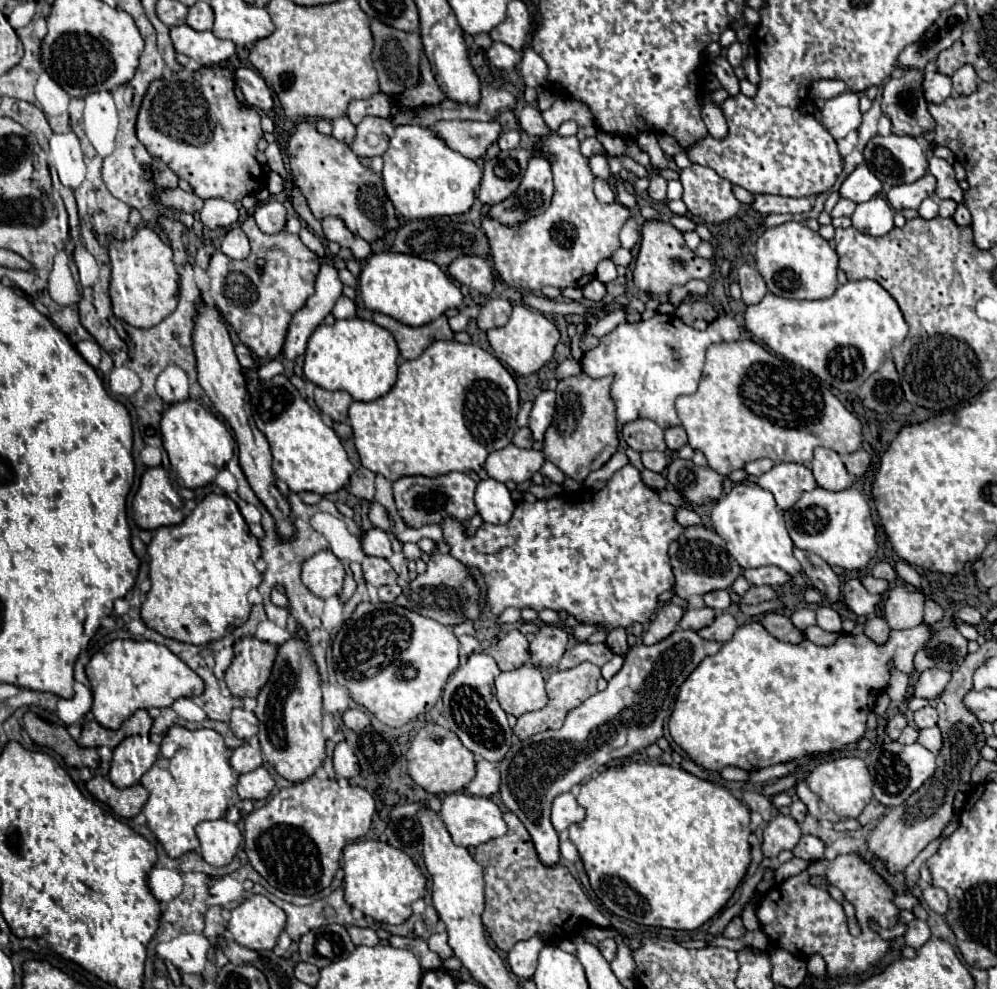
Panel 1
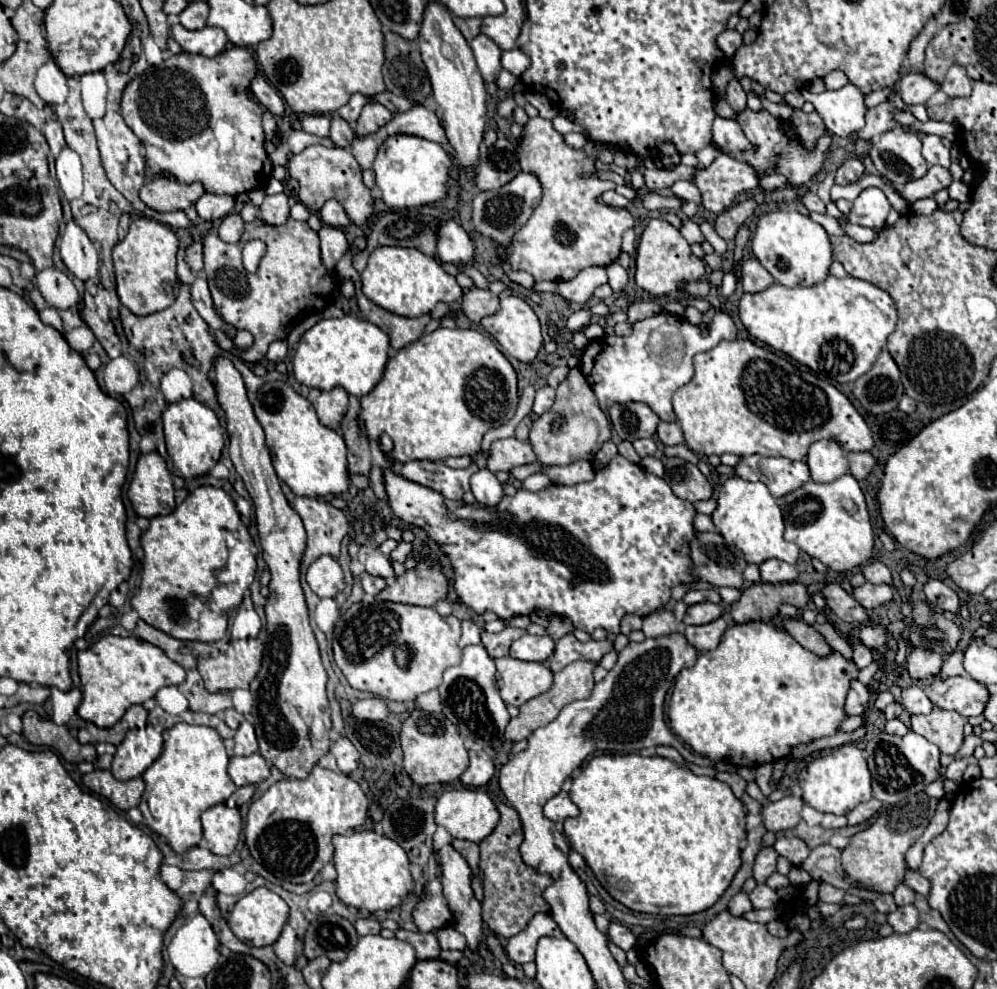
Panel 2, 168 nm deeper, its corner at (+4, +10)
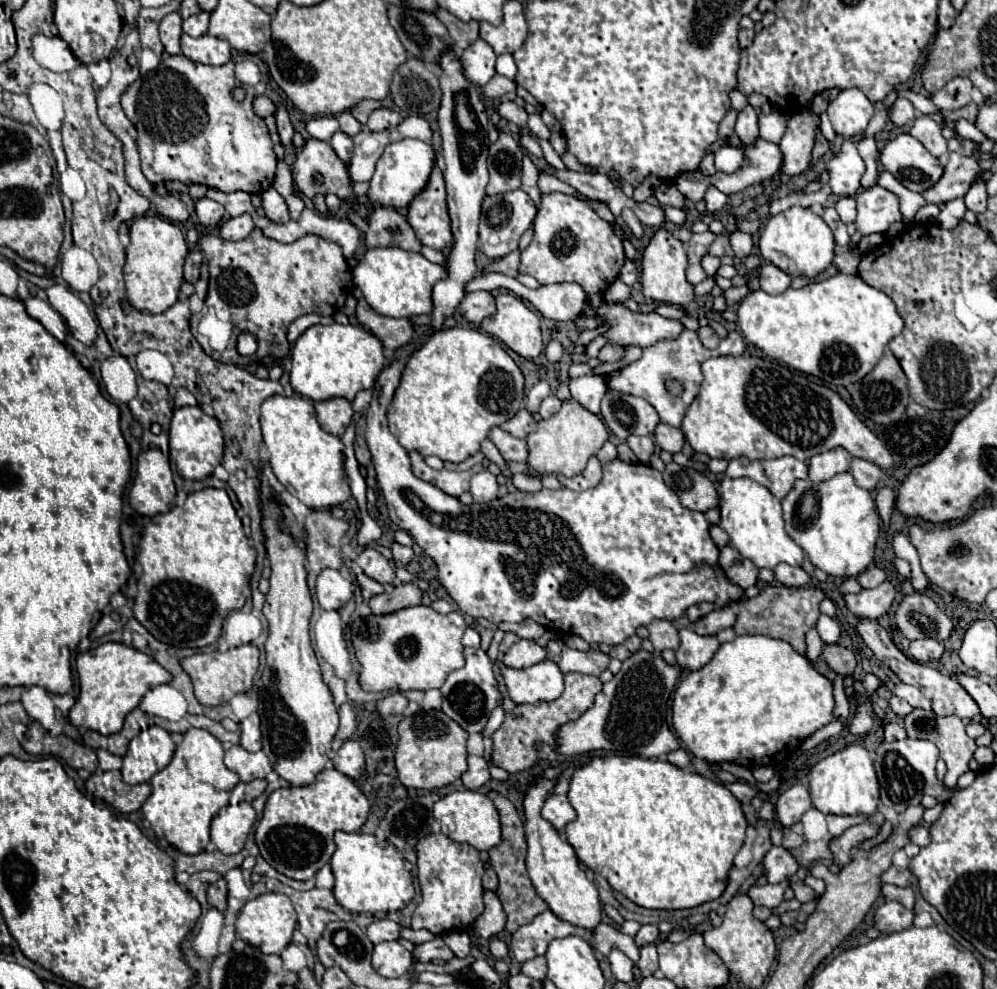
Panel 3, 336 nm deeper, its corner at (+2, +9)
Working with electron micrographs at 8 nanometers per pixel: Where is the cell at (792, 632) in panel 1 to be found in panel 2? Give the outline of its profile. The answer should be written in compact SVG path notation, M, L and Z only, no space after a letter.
M785 620L785 628L803 648L811 650L813 654L821 658L833 654L833 648L827 644L827 640L815 628L807 626L803 620Z

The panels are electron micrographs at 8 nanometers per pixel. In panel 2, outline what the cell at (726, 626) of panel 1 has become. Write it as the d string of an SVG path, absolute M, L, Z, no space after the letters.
M719 618L715 622L703 624L703 626L687 626L685 638L687 638L687 642L691 642L691 646L695 646L697 654L703 654L703 652L715 650L715 646L719 646L725 628L727 628L725 620Z

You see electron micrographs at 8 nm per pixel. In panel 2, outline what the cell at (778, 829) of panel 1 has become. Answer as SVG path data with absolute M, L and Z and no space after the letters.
M783 796L779 802L771 802L763 806L763 824L767 830L781 832L781 830L793 830L799 820L801 820L801 808L803 808L803 798L799 796Z

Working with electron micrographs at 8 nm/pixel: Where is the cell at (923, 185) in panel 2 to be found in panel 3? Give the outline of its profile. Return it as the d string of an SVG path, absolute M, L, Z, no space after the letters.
M949 153L941 179L933 187L923 191L921 195L925 197L927 203L935 203L935 205L963 197L967 193L969 185L973 183L975 175L979 173L979 169L981 167L975 161L975 157Z

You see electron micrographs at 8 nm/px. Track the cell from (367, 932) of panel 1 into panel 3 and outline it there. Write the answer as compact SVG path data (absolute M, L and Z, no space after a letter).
M383 919L383 921L375 921L375 923L371 923L367 929L365 929L365 935L369 937L369 941L371 943L383 943L383 941L393 941L393 939L397 939L399 937L399 925L395 923L395 921L387 921L387 919Z

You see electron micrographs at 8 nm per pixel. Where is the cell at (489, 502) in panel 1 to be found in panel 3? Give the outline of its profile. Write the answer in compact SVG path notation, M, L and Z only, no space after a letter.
M487 469L481 473L475 473L471 479L471 495L477 503L489 503L497 499L499 485L495 481L495 475L491 475Z

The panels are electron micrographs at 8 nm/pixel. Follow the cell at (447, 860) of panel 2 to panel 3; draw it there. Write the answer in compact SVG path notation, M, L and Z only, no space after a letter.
M486 890L483 895L483 901L484 911L473 921L471 929L473 929L475 937L489 939L489 937L497 935L499 931L503 931L507 916L503 911L501 901L494 892Z

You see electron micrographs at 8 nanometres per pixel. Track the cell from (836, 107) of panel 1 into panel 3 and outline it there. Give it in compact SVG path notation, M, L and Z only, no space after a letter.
M845 89L833 101L829 101L827 115L833 129L843 139L861 135L873 117L873 103L859 89Z

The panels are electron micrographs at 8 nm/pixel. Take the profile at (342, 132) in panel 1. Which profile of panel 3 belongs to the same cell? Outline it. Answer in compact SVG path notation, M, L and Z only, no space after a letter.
M337 131L337 133L331 137L329 143L331 143L331 147L335 149L335 153L337 153L345 163L349 163L351 155L353 155L353 141L351 141L351 137L345 135L343 131Z

